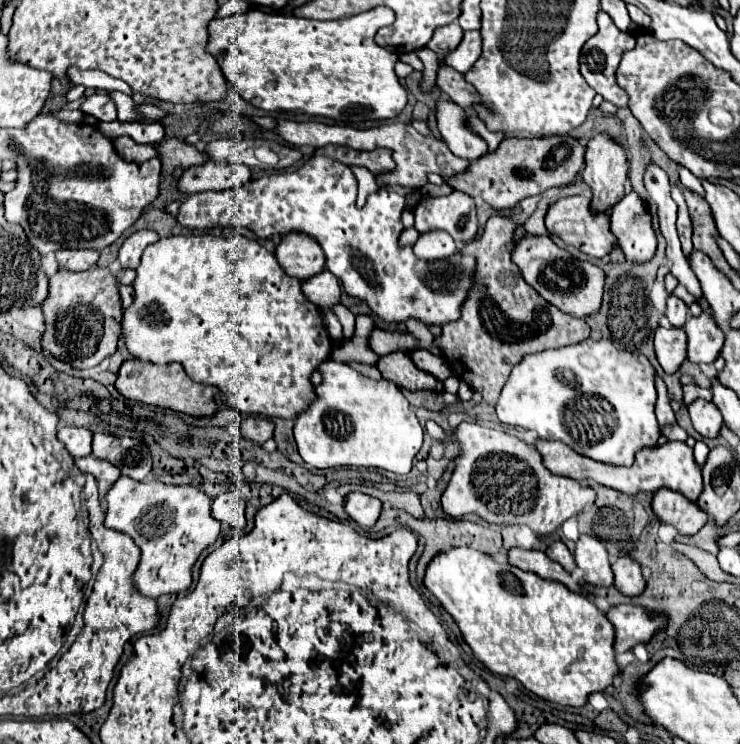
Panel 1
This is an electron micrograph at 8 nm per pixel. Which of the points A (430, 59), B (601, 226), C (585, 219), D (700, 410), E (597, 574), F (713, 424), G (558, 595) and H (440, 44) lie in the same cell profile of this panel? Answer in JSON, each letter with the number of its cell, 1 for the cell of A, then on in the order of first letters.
{"A":1,"B":2,"C":2,"D":3,"E":4,"F":3,"G":5,"H":6}

